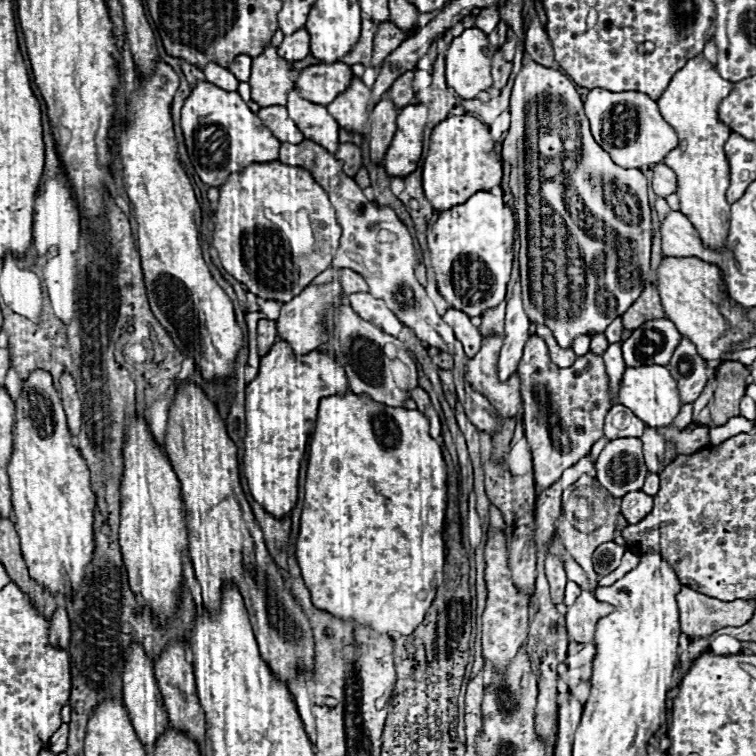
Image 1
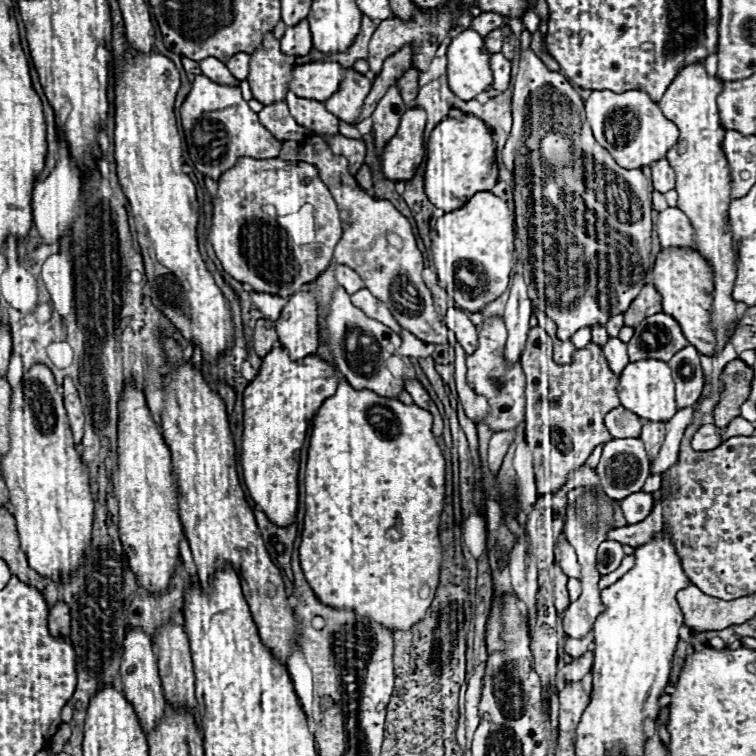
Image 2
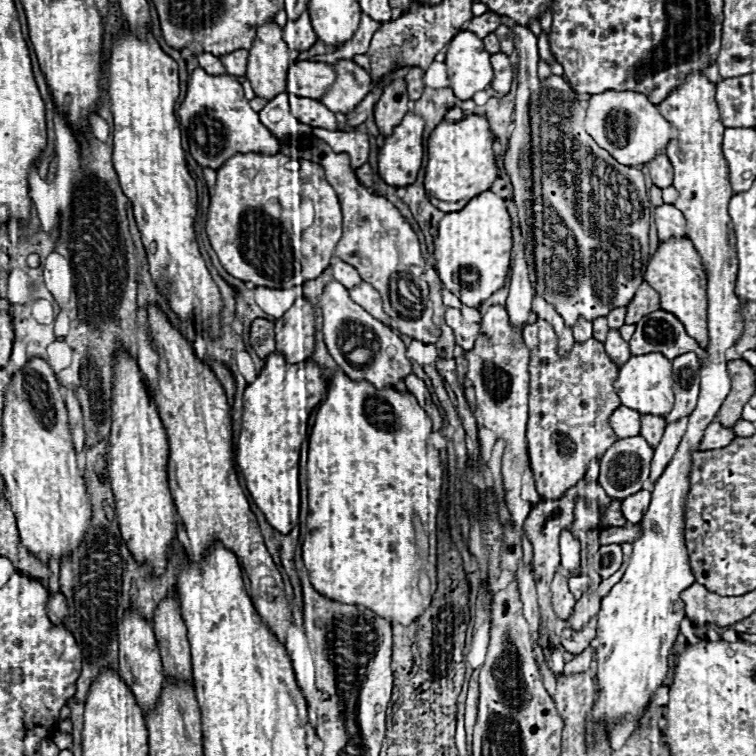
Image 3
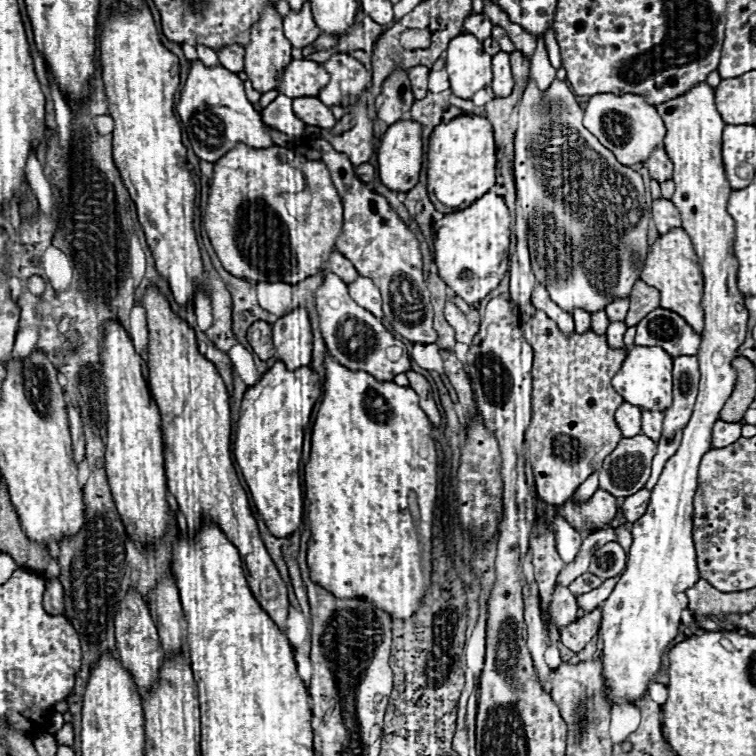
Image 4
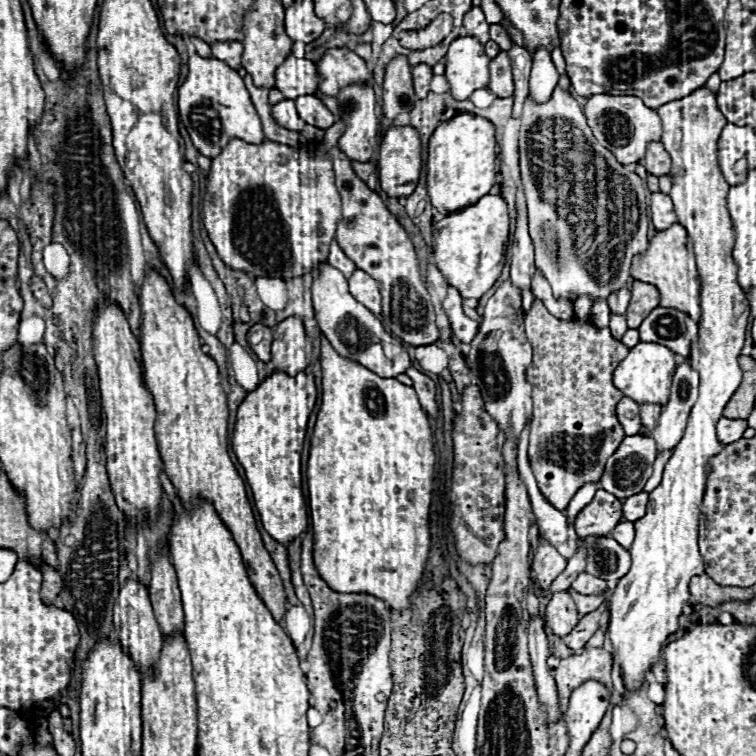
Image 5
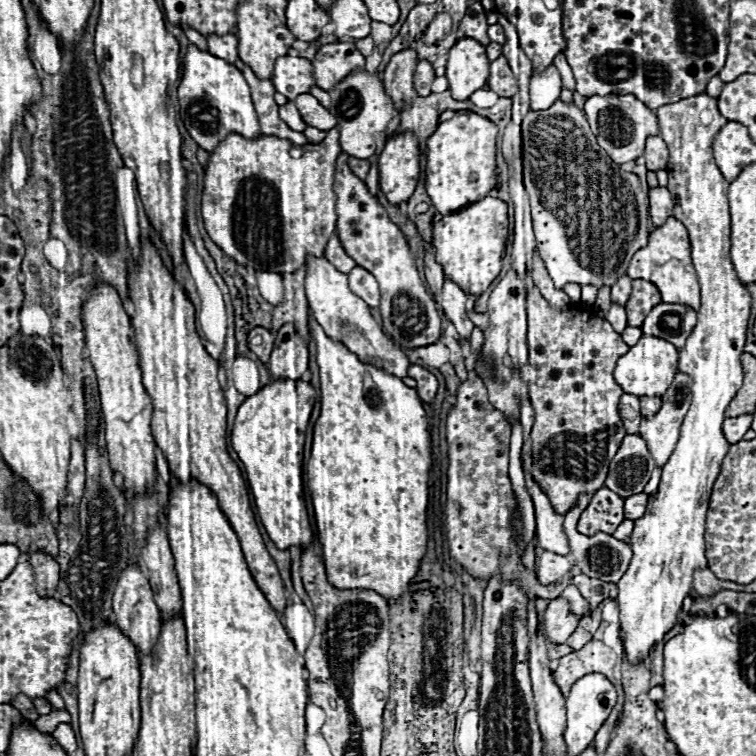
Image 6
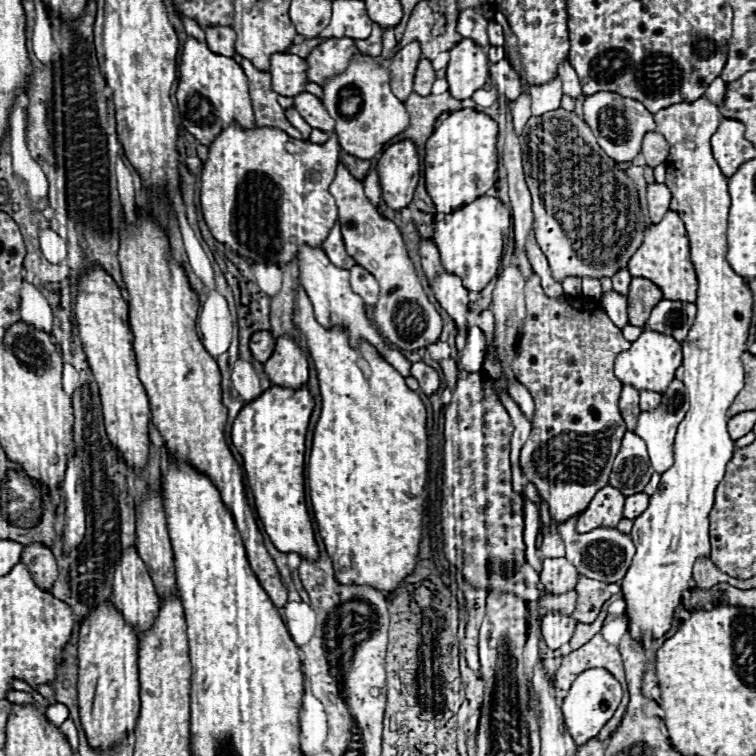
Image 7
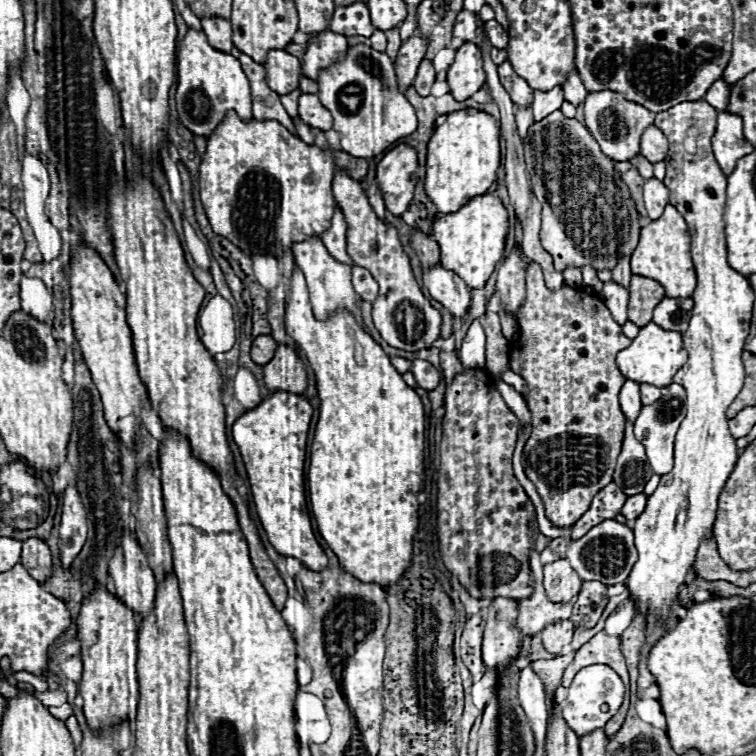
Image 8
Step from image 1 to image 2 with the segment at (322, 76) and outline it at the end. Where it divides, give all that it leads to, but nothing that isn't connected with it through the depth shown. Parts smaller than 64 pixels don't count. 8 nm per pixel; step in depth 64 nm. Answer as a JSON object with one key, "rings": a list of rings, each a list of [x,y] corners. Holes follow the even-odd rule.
{"rings":[[[312,62],[292,68],[290,90],[308,100],[326,102],[344,80],[344,66],[338,62]]]}

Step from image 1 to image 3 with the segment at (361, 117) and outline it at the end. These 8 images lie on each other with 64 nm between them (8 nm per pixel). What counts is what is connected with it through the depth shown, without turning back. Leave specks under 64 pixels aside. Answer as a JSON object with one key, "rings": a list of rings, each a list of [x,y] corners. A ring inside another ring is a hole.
{"rings":[[[340,60],[334,64],[338,74],[332,88],[322,96],[322,104],[332,112],[352,114],[364,96],[372,90],[372,80],[366,70],[356,66],[352,60]]]}

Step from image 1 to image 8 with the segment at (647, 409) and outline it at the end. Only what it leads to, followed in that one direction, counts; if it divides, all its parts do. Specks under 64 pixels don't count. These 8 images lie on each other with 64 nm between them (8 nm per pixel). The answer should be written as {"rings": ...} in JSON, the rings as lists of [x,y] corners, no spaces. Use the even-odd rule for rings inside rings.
{"rings":[[[650,322],[644,328],[640,328],[638,336],[632,340],[632,344],[626,350],[618,352],[616,364],[618,364],[620,374],[626,380],[634,380],[638,384],[654,384],[656,388],[664,388],[666,384],[672,382],[672,376],[678,372],[678,368],[682,368],[686,358],[688,354],[684,350],[682,336],[672,330],[662,330],[660,326]]]}

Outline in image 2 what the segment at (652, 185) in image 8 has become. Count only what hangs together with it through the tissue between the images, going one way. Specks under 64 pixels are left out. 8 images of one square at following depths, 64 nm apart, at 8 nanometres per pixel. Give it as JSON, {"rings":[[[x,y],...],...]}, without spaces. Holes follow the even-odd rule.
{"rings":[[[666,208],[658,214],[658,234],[662,248],[682,248],[696,250],[694,228],[684,212],[678,208]]]}

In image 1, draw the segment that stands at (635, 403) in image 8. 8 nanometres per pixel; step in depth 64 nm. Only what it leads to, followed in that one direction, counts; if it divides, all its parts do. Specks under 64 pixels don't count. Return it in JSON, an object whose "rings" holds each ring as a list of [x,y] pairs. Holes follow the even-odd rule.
{"rings":[[[614,404],[610,408],[610,412],[606,414],[606,420],[604,420],[604,436],[608,440],[630,438],[630,436],[632,438],[640,438],[644,428],[646,428],[646,424],[642,424],[642,420],[638,420],[622,404]]]}

